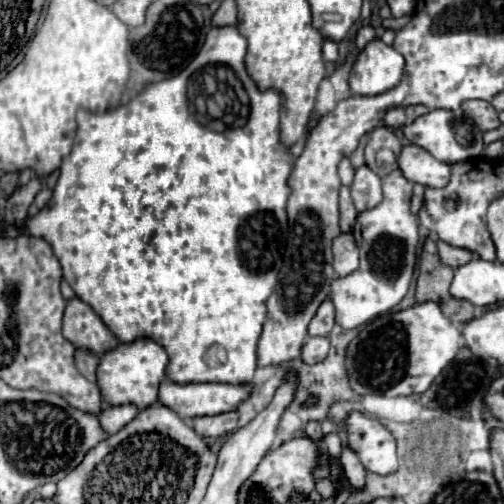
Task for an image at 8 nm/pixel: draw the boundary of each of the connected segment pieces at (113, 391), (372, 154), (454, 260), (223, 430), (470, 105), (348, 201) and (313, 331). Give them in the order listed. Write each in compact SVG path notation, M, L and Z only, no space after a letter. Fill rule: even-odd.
M138 338L134 342L118 344L116 348L100 356L100 364L96 368L96 382L100 388L102 400L106 400L112 406L118 406L118 404L134 404L138 408L152 406L158 396L158 384L166 378L164 374L166 364L168 364L168 356L164 348L158 346L154 340Z
M378 126L378 128L370 134L370 142L368 142L368 146L366 146L366 166L374 168L374 172L378 172L378 176L386 176L386 174L390 174L390 172L396 168L396 164L380 166L380 164L376 162L376 154L378 154L378 150L382 150L382 148L392 150L394 156L398 156L398 154L400 154L400 148L402 148L402 144L400 144L400 140L396 138L396 134L394 134L390 128L386 128L386 126Z
M442 240L436 242L438 244L438 252L440 252L440 260L442 264L446 266L452 266L452 268L458 268L458 266L464 266L466 262L470 262L474 258L474 252L466 250L466 248L456 248L456 246L450 246Z
M224 412L224 414L216 414L216 416L202 416L202 418L194 418L194 430L200 436L226 436L228 432L236 430L238 424L238 412Z
M466 100L462 104L462 110L474 120L474 124L478 124L478 128L482 132L494 130L494 128L500 126L498 112L492 108L490 102L484 102L484 100Z
M342 186L340 188L340 230L342 232L350 232L352 224L356 222L356 208L352 204L352 196L350 196L350 188Z
M324 300L320 304L318 312L314 314L312 322L308 324L308 334L310 336L328 336L332 326L334 326L334 306L330 304L330 300Z

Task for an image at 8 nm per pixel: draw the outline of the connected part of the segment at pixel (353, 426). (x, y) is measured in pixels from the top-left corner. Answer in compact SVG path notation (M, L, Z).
M352 412L348 418L348 442L366 470L392 474L398 470L394 436L374 418Z

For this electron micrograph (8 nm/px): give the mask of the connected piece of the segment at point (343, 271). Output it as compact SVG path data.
M340 234L338 238L334 238L332 252L334 252L332 266L338 276L348 276L358 268L358 246L352 234Z

